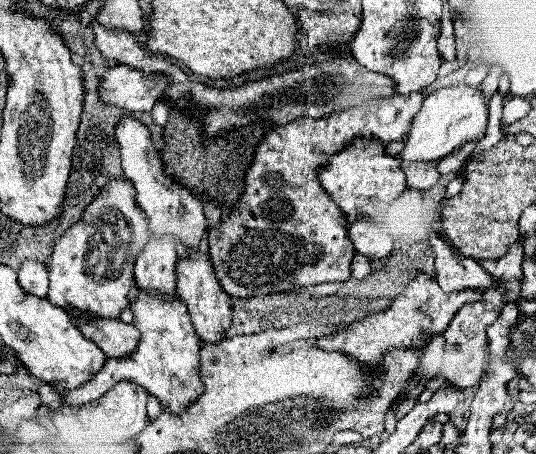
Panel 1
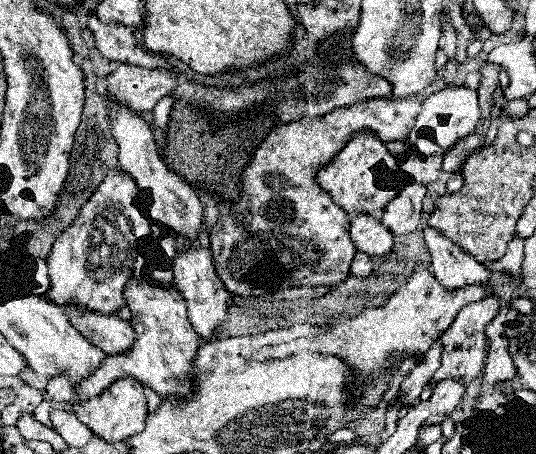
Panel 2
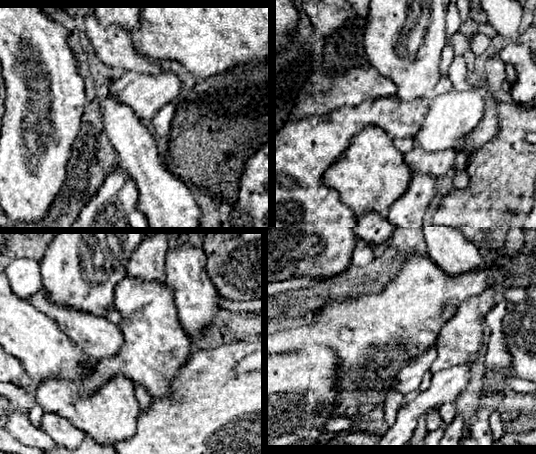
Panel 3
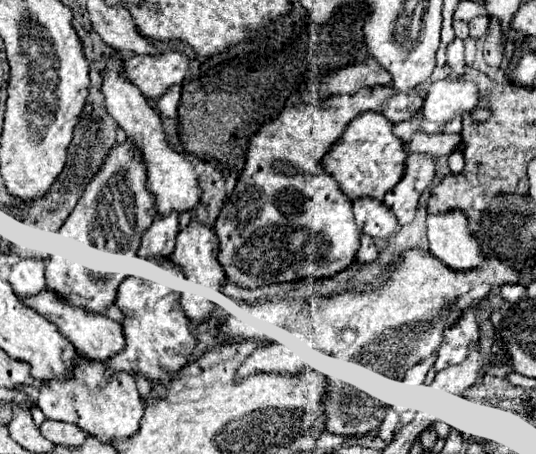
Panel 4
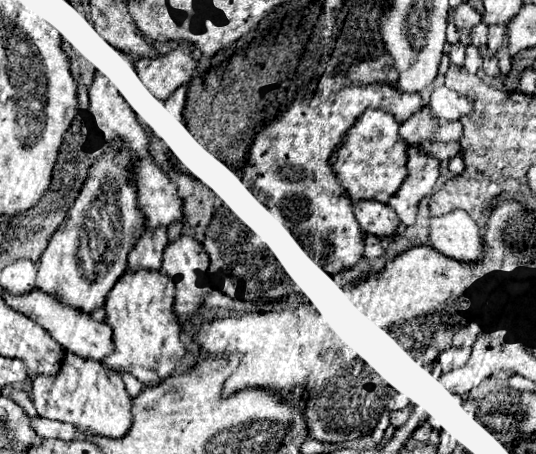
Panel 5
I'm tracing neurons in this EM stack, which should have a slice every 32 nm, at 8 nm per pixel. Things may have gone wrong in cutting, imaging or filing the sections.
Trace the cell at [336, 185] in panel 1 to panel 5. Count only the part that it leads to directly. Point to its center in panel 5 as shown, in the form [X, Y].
[372, 161]

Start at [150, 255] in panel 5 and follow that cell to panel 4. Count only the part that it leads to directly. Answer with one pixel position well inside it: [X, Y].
[115, 221]

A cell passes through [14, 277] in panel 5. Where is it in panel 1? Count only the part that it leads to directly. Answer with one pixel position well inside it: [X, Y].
[33, 276]

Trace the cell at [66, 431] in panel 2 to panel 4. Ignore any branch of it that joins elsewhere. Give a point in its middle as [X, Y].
[59, 433]

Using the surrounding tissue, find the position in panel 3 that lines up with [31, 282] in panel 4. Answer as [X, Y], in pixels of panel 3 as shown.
[27, 278]

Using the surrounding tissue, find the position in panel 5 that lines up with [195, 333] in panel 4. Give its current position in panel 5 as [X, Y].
[186, 341]

